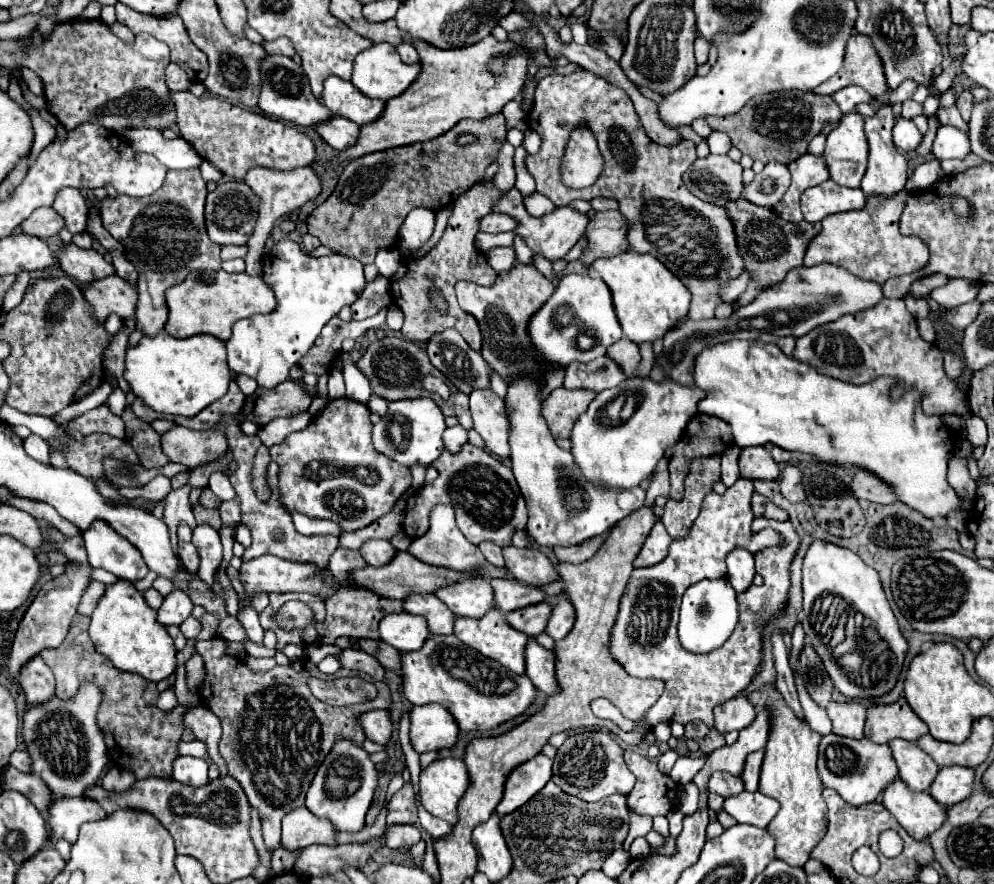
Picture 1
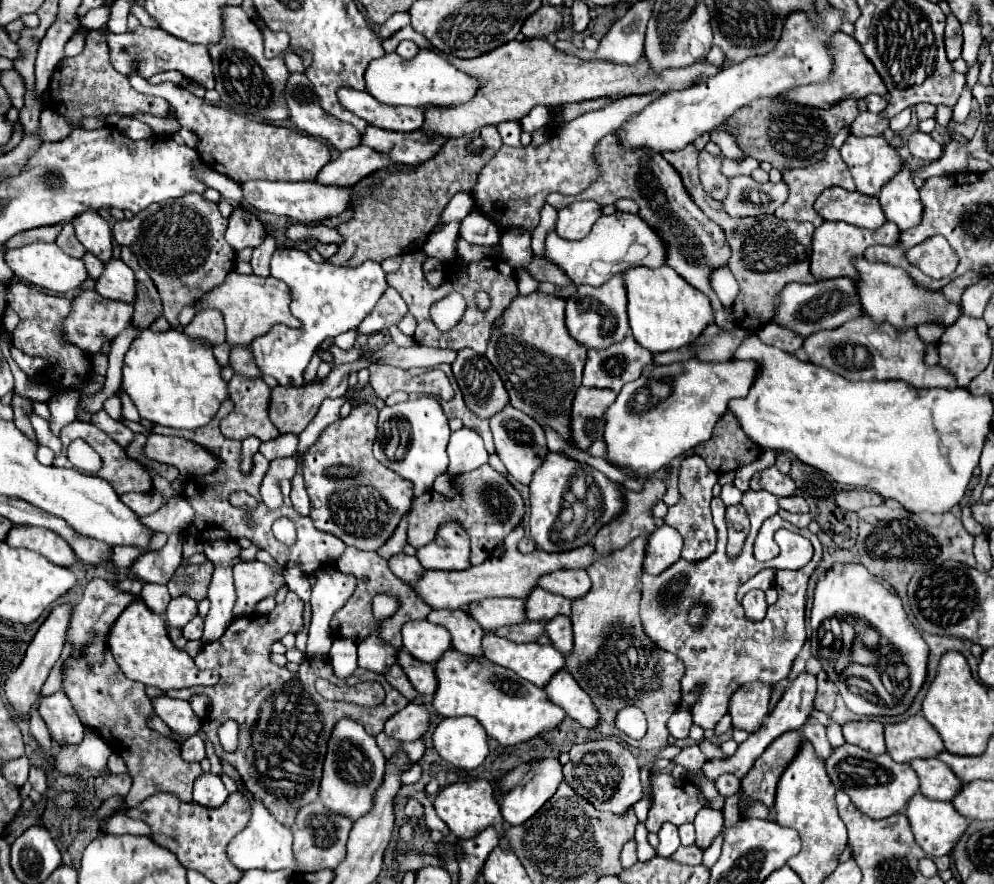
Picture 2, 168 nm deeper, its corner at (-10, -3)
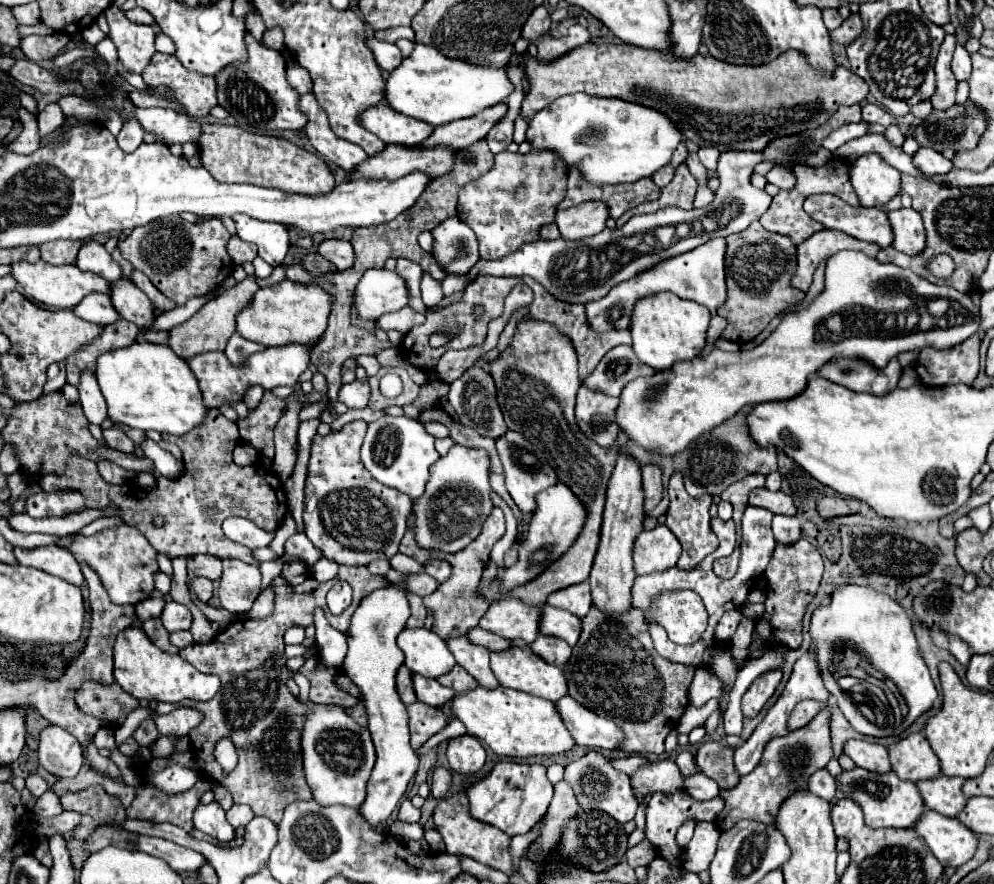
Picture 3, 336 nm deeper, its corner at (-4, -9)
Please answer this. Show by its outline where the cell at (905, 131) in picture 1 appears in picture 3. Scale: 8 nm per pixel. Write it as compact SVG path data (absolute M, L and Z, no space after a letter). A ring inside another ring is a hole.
M918 148L914 154L914 164L924 172L924 174L944 174L952 168L952 162L946 160L940 152L932 148Z

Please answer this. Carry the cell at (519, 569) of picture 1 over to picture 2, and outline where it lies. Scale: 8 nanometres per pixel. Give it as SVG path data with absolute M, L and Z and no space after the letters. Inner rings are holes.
M558 570L542 576L538 586L552 594L562 594L568 600L578 600L590 590L592 584L586 570Z

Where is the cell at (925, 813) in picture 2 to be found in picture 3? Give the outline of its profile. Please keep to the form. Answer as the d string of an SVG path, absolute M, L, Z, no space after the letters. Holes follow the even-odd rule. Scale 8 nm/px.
M926 810L916 820L914 830L926 840L930 852L942 862L942 866L958 868L974 856L978 838L958 818Z

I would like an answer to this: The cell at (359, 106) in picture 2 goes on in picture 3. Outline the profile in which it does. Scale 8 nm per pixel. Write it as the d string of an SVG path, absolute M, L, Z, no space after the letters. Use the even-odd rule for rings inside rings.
M386 102L374 104L364 112L360 112L358 122L386 144L416 146L424 142L424 138L428 138L434 130L432 126L428 126L428 122L396 114Z

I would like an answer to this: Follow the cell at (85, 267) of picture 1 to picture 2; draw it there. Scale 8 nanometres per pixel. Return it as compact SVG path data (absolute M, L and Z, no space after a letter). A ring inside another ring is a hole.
M110 260L96 284L96 292L108 300L134 304L136 300L136 278L134 272L122 260Z

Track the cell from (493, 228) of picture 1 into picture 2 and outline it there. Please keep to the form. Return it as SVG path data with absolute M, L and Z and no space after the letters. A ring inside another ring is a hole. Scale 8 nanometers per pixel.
M472 212L460 222L460 238L476 246L496 246L500 240L500 230L484 214Z

